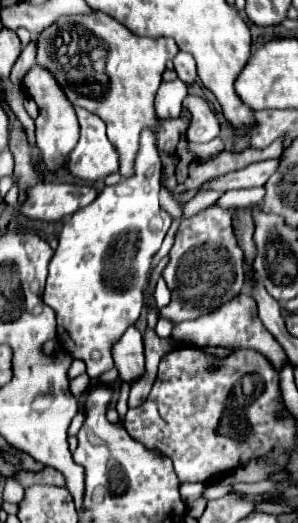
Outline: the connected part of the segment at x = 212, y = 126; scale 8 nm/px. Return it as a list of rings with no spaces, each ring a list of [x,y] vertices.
[[[188,97],[188,99],[184,99],[184,107],[188,107],[192,111],[192,121],[186,131],[188,141],[206,143],[220,133],[220,123],[218,123],[216,115],[212,115],[212,111],[204,103],[204,99]]]

